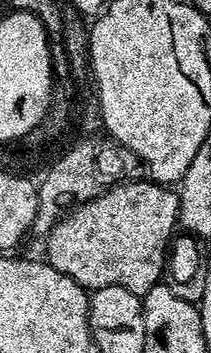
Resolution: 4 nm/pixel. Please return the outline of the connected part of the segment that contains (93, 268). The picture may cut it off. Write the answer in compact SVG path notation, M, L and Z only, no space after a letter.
M136 178L70 209L46 235L45 259L85 289L125 286L125 290L142 298L164 279L167 253L178 222L178 191Z

